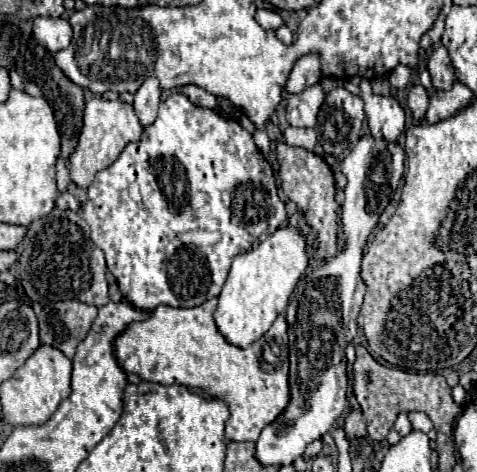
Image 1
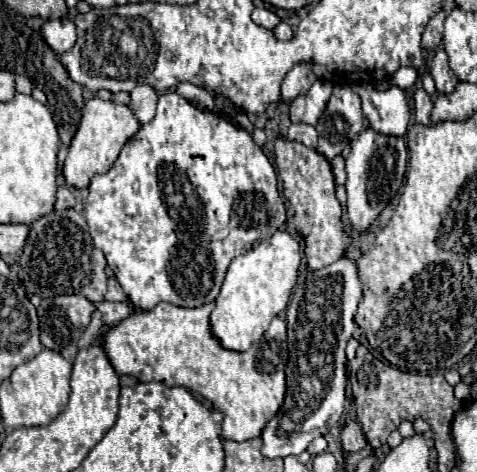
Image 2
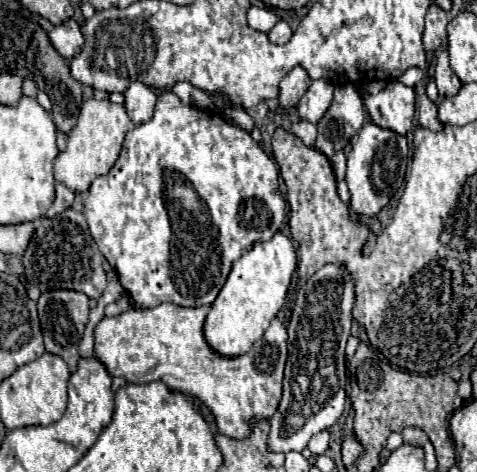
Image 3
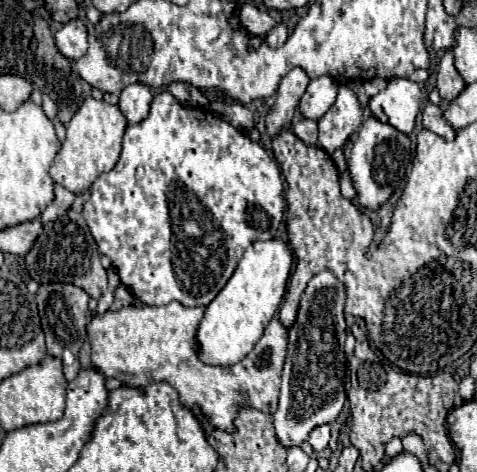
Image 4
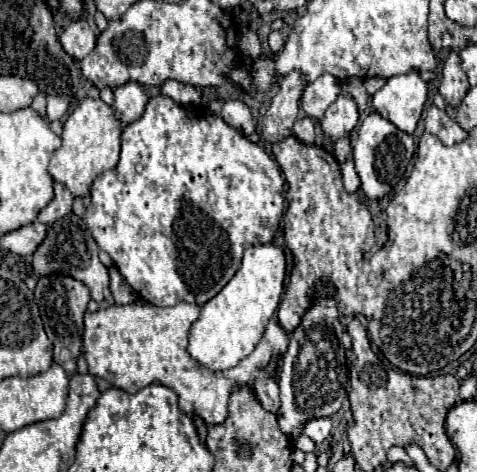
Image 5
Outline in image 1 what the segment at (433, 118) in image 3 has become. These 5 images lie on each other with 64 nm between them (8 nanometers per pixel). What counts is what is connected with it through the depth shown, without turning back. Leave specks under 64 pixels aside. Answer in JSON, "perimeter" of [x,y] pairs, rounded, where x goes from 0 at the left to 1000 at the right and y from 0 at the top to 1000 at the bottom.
{"perimeter":[[[885,178],[860,182],[855,203],[851,203],[851,220],[864,233],[864,246],[885,254],[889,242],[893,242],[893,229],[897,229],[897,195],[893,195],[893,186]]]}

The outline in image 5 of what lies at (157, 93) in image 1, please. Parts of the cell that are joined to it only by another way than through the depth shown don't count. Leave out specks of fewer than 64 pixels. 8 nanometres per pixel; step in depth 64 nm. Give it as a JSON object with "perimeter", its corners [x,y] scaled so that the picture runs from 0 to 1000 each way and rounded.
{"perimeter":[[[268,174],[239,191],[239,237],[260,263],[285,258],[302,242],[302,220],[310,220],[310,199],[289,174]]]}

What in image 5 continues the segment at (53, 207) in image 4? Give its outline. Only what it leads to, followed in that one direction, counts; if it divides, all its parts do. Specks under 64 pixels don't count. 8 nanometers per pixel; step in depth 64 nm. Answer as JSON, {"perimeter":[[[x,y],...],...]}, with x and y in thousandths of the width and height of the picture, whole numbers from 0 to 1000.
{"perimeter":[[[113,386],[113,424],[80,453],[80,466],[88,475],[109,475],[117,466],[126,466],[130,458],[138,458],[151,445],[151,407],[138,403],[130,390]]]}

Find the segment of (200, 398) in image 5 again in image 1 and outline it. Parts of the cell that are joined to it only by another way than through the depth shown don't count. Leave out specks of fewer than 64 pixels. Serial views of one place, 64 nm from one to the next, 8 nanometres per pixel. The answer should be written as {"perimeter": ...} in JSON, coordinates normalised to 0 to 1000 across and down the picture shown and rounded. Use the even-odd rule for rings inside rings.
{"perimeter":[[[440,631],[407,653],[331,648],[310,678],[281,682],[239,725],[239,746],[264,788],[331,814],[411,818],[440,839],[465,843],[482,860],[474,928],[495,936],[537,936],[562,894],[579,890],[604,860],[604,712],[600,674],[587,665],[570,695],[520,737],[482,729],[444,674],[457,631]],[[566,746],[566,750],[558,750]],[[558,750],[558,780],[553,780]],[[574,758],[574,767],[562,767]]]}

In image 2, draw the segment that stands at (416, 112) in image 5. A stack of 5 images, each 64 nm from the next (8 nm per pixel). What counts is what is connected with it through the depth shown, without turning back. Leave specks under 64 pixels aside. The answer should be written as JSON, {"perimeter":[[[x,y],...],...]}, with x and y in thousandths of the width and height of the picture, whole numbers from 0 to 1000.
{"perimeter":[[[738,178],[734,182],[755,208],[763,246],[784,280],[805,288],[847,288],[860,258],[860,229],[851,216],[851,195],[822,182],[809,195],[788,191],[780,178]]]}

